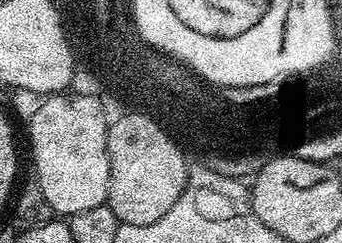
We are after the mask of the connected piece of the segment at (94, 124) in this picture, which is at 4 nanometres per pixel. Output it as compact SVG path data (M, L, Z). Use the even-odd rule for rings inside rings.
M63 94L59 100L48 96L42 104L31 116L31 156L35 159L34 179L45 194L45 202L49 202L52 213L70 218L73 214L81 214L81 210L93 210L93 206L106 204L109 150L103 147L103 118L99 108L92 100L76 99L72 94Z

